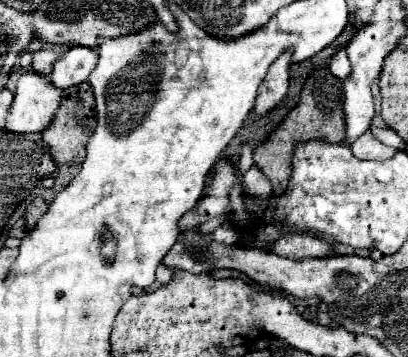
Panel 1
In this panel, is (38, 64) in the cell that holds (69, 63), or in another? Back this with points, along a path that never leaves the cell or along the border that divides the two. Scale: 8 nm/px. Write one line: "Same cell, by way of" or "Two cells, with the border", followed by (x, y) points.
Two cells, with the border (49, 77), (54, 69), (56, 60), (67, 54), (72, 45)

